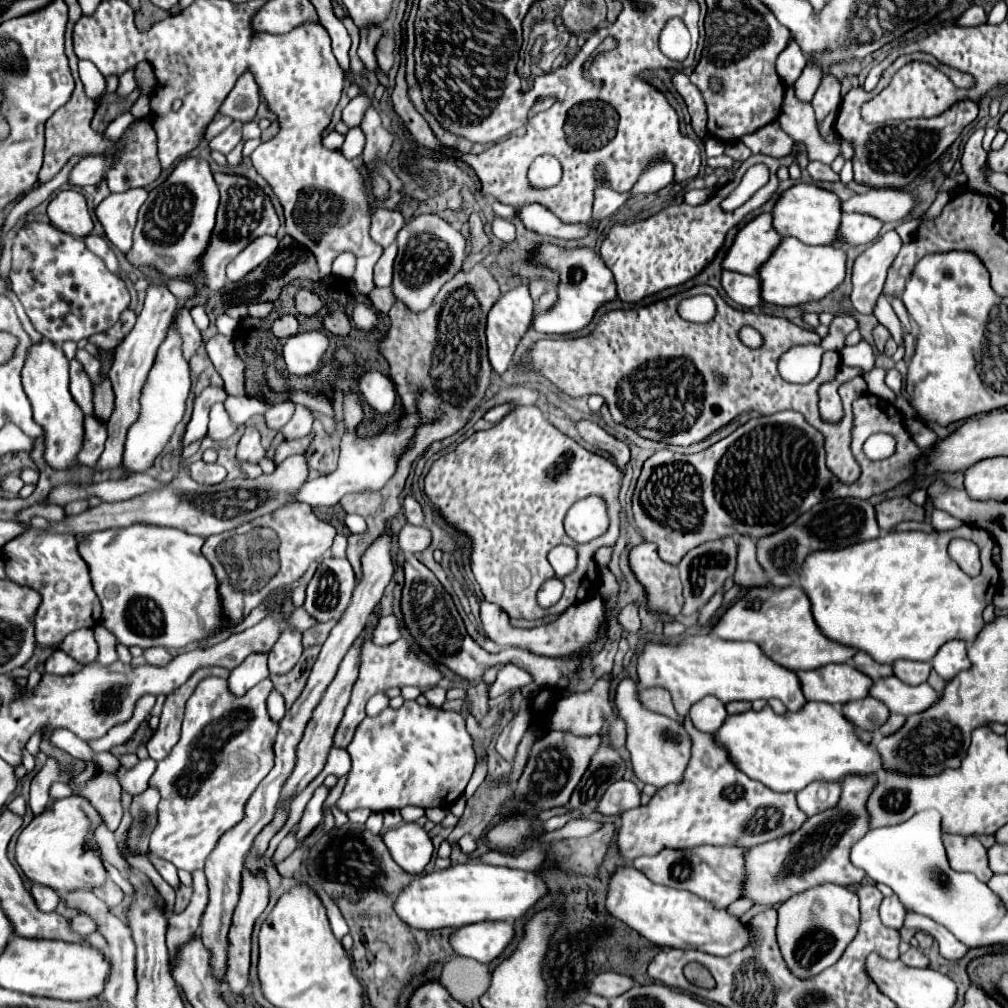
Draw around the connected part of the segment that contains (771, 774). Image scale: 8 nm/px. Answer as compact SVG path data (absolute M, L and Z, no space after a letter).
M807 701L799 711L787 711L785 715L777 715L769 705L761 711L745 711L737 715L727 715L723 725L713 733L715 743L725 747L729 761L743 771L747 777L763 783L773 791L801 791L813 781L841 781L843 775L849 773L877 773L881 769L881 759L877 759L877 751L873 745L863 745L857 739L855 727L843 719L839 707L821 701Z

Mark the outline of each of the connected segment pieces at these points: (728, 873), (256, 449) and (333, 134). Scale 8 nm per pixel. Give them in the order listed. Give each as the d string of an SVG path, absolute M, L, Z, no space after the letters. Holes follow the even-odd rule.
M695 847L695 849L665 849L653 857L637 857L633 861L635 869L643 871L653 883L667 885L673 889L685 889L709 903L717 909L727 907L737 901L741 895L743 883L743 853L741 847ZM695 859L695 865L693 865Z
M247 425L237 443L235 456L241 461L258 464L265 455L259 431L253 425Z
M336 130L333 131L327 131L323 134L322 137L322 143L323 146L330 150L337 150L341 149L341 145L343 145L343 135L339 135L339 133Z

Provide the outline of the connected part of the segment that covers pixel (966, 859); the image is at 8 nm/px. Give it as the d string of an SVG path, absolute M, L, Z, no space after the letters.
M943 835L943 843L947 849L949 863L955 871L969 871L983 883L991 879L993 873L987 863L987 849L977 837Z

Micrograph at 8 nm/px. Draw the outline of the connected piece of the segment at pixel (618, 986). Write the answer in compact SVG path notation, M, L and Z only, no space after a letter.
M599 973L599 977L591 983L591 993L601 995L605 999L613 999L625 991L629 991L635 985L631 977L619 975L619 973Z

